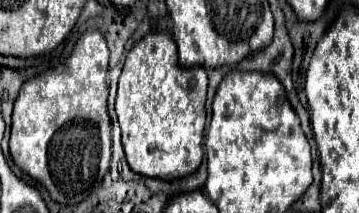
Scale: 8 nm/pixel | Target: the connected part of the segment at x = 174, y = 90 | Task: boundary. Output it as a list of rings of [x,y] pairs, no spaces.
[[[152,31],[128,51],[118,81],[116,115],[126,159],[132,171],[146,177],[174,179],[190,175],[204,157],[206,69],[184,69],[178,65],[176,53],[176,41],[168,33]]]

